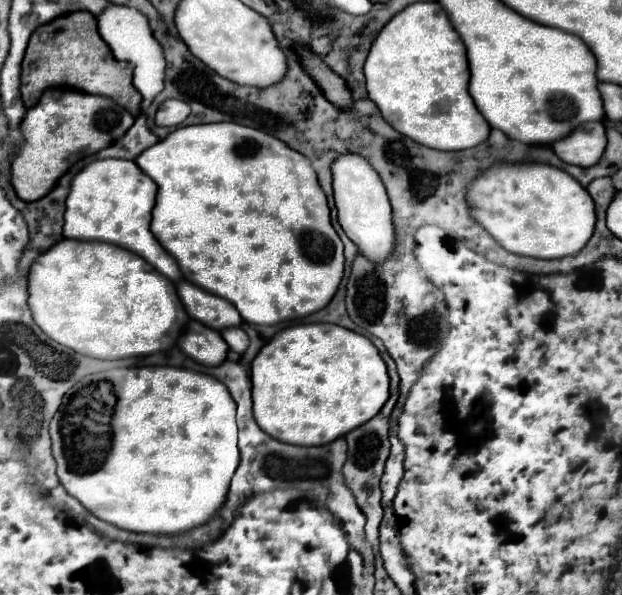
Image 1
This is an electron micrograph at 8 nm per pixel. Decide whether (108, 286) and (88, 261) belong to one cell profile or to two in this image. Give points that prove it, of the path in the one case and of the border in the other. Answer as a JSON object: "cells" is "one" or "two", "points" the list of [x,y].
{"cells":"one","points":[[77,281]]}

